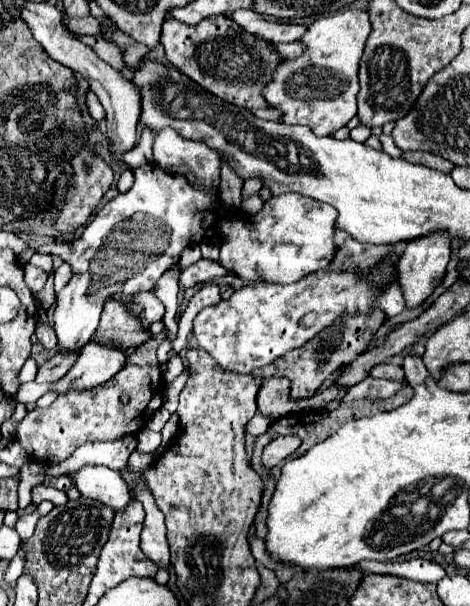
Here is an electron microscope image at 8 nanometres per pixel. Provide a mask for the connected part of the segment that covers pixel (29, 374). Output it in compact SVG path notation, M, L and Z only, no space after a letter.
M29 357L29 359L25 361L25 365L21 367L21 371L19 371L19 383L21 383L21 385L23 385L23 383L29 383L29 381L35 379L35 375L37 375L37 365L35 365L33 357Z

